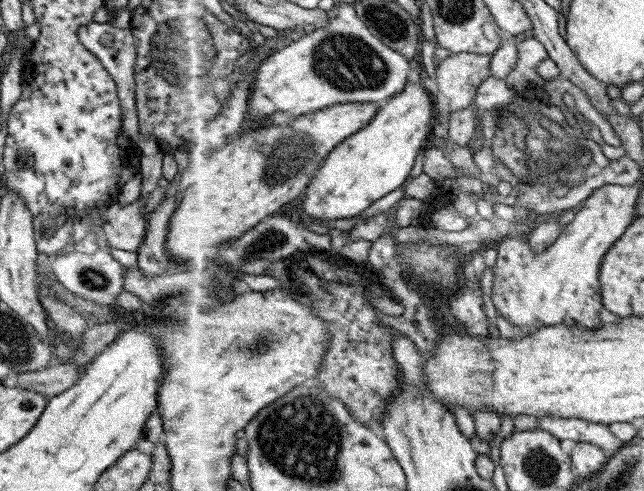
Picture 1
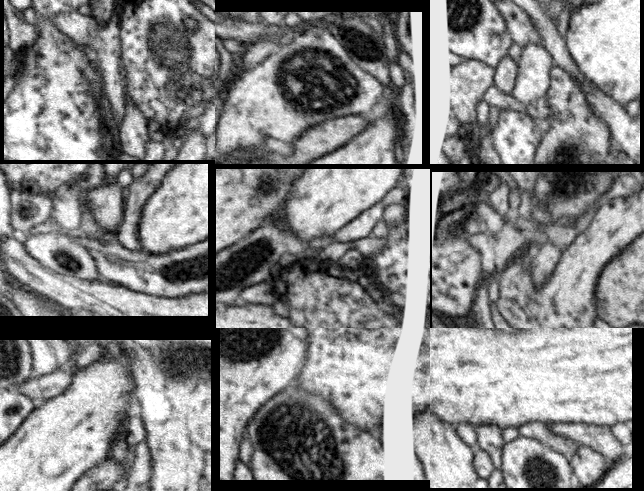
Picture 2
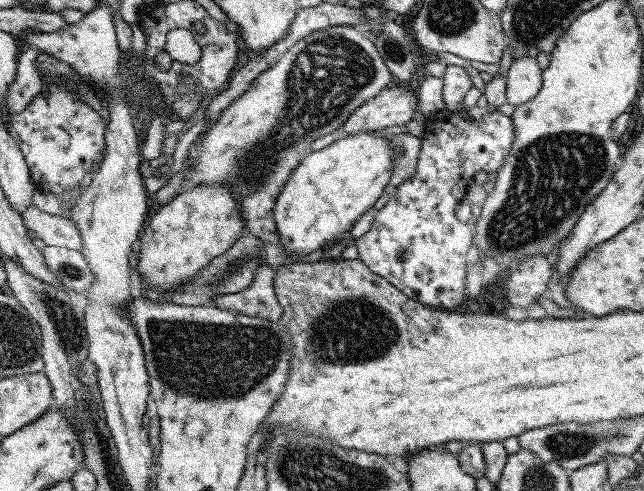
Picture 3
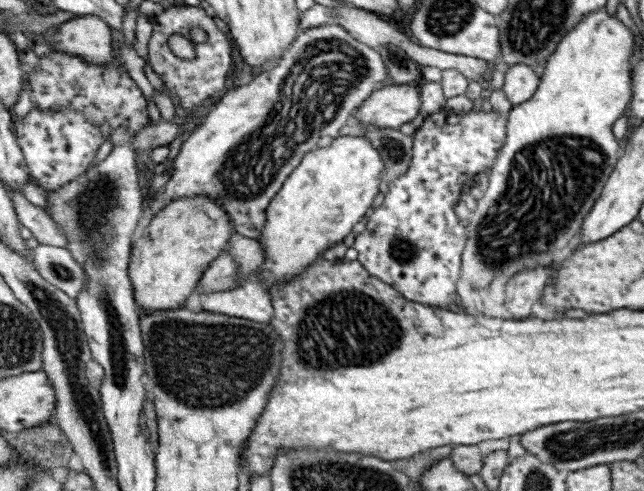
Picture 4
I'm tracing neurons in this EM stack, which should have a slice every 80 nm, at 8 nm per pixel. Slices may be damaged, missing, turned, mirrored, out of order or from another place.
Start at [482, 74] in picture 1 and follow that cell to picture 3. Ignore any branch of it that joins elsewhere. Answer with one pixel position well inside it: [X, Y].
[456, 83]

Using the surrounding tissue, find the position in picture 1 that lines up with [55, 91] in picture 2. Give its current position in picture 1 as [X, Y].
[65, 101]

